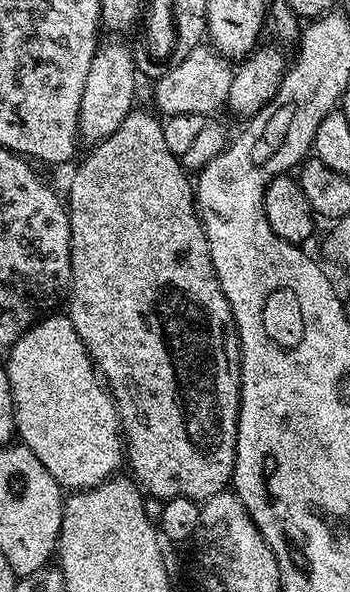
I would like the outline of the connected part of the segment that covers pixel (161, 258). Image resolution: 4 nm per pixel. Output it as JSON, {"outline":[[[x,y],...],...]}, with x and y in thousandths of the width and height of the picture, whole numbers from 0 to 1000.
{"outline":[[[377,188],[354,201],[354,208],[343,208],[343,215],[331,215],[331,221],[320,221],[320,228],[309,228],[309,235],[283,238],[277,245],[254,253],[257,260],[220,274],[223,287],[211,292],[211,301],[200,306],[200,340],[194,333],[194,358],[200,361],[200,466],[194,470],[194,508],[200,502],[200,524],[194,534],[206,552],[217,559],[217,566],[229,566],[229,573],[246,581],[246,590],[257,596],[257,608],[266,610],[271,623],[280,625],[300,652],[314,659],[317,671],[326,672],[326,684],[337,689],[337,704],[349,709],[349,735],[354,740],[354,772],[366,780],[369,797],[377,801],[380,811],[431,841],[460,848],[489,846],[506,840],[534,840],[560,848],[580,848],[591,840],[637,831],[660,818],[669,804],[669,777],[674,775],[674,735],[680,733],[680,696],[686,694],[686,681],[691,679],[691,581],[680,576],[680,554],[669,544],[663,532],[663,519],[651,512],[651,505],[640,498],[640,492],[623,476],[617,458],[606,451],[606,431],[594,424],[594,404],[589,392],[577,382],[577,370],[566,358],[566,348],[554,336],[554,313],[537,297],[531,285],[523,284],[517,270],[491,262],[491,255],[480,255],[477,245],[469,242],[469,221],[463,220],[463,204],[454,203],[437,189],[394,191]]]}

